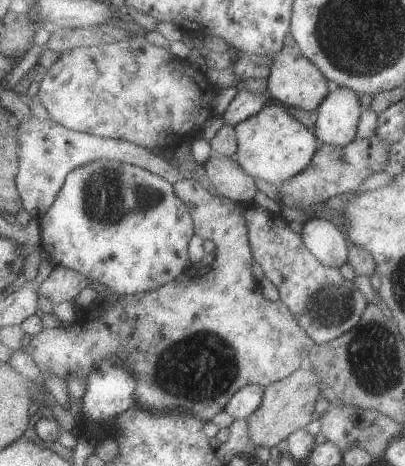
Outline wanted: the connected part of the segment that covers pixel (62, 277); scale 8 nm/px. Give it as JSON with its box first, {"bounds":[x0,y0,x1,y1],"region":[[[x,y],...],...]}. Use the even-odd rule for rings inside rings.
{"bounds":[38,265,92,306],"region":[[[55,265],[52,273],[40,284],[38,296],[48,299],[53,306],[65,302],[74,303],[75,298],[91,283],[92,280],[81,272]]]}

